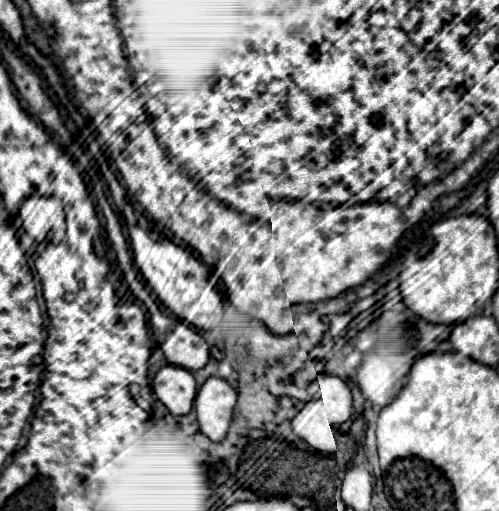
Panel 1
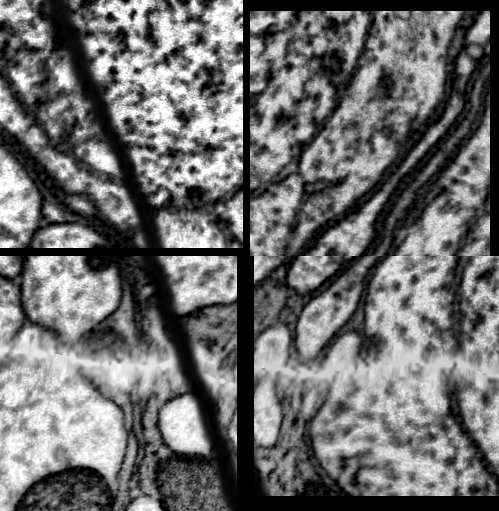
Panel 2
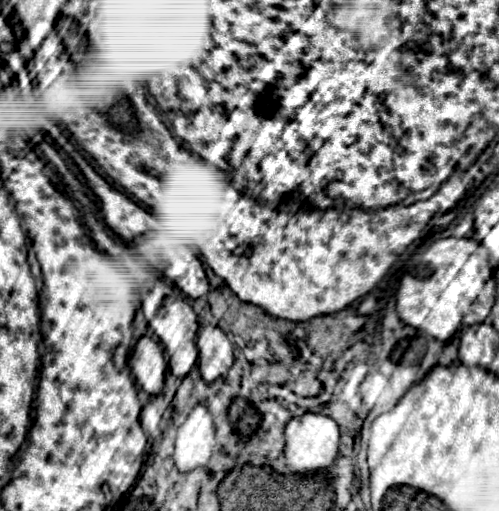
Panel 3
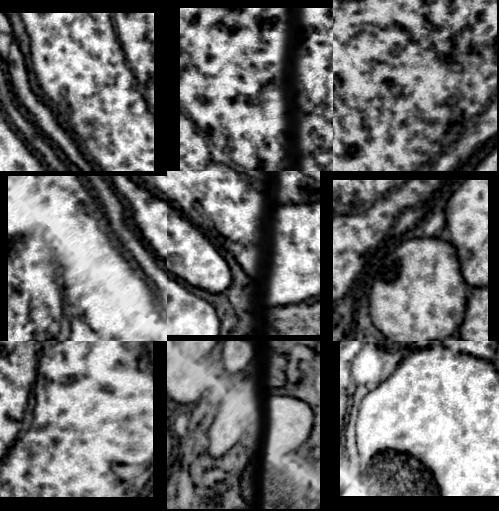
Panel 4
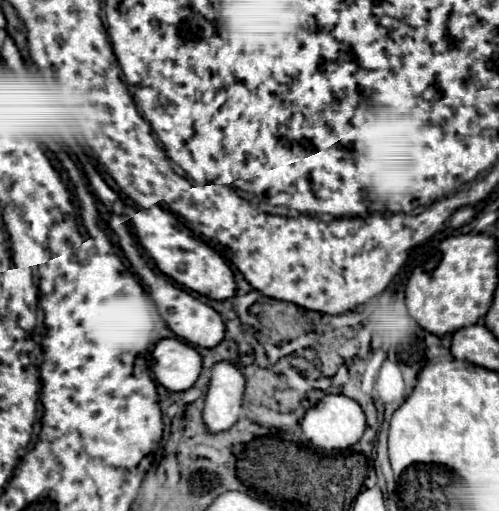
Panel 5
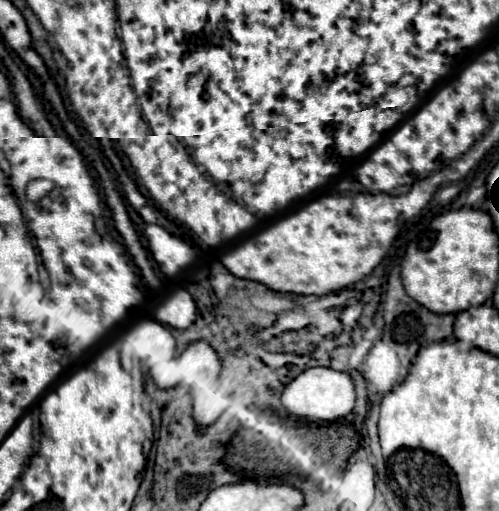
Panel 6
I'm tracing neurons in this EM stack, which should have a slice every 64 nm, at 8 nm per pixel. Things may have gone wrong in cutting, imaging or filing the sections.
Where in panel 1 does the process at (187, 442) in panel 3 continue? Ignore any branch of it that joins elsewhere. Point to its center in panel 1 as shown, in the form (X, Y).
(215, 401)

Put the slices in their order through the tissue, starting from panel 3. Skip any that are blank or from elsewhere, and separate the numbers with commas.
3, 2, 4, 5, 6, 1

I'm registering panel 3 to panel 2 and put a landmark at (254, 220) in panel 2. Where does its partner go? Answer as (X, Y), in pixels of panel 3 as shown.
(228, 210)

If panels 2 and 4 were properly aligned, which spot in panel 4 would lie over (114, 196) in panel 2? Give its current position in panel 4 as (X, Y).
(377, 217)

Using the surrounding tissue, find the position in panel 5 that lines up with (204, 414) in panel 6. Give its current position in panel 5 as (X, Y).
(219, 417)

